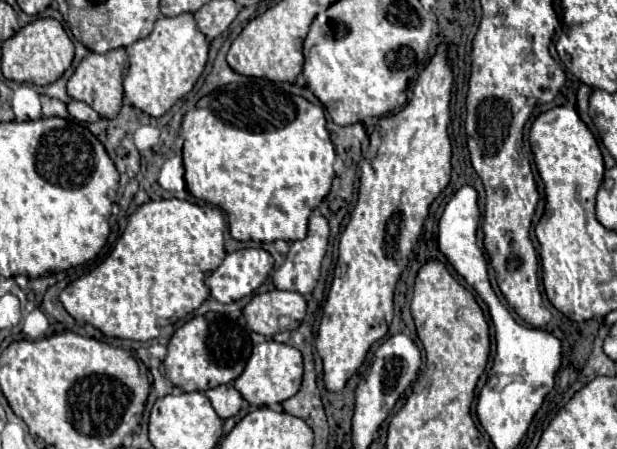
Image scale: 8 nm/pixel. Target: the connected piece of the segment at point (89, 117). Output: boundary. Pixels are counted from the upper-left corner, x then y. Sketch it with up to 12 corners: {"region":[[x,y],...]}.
{"region":[[82,101],[68,103],[72,119],[94,123],[100,119],[90,105]]}

